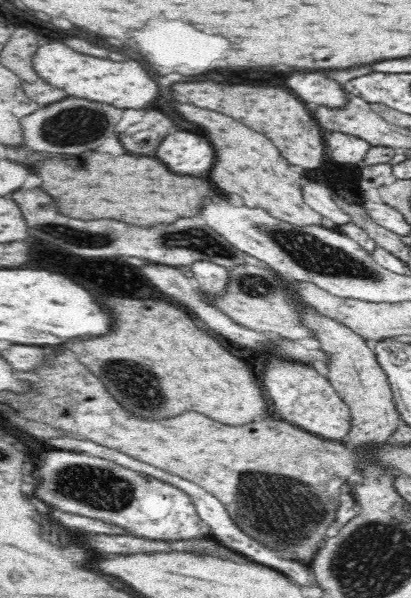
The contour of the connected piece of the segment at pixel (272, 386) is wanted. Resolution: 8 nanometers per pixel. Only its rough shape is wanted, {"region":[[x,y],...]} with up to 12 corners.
{"region":[[266,356],[275,417],[343,440],[350,408],[307,363]]}

